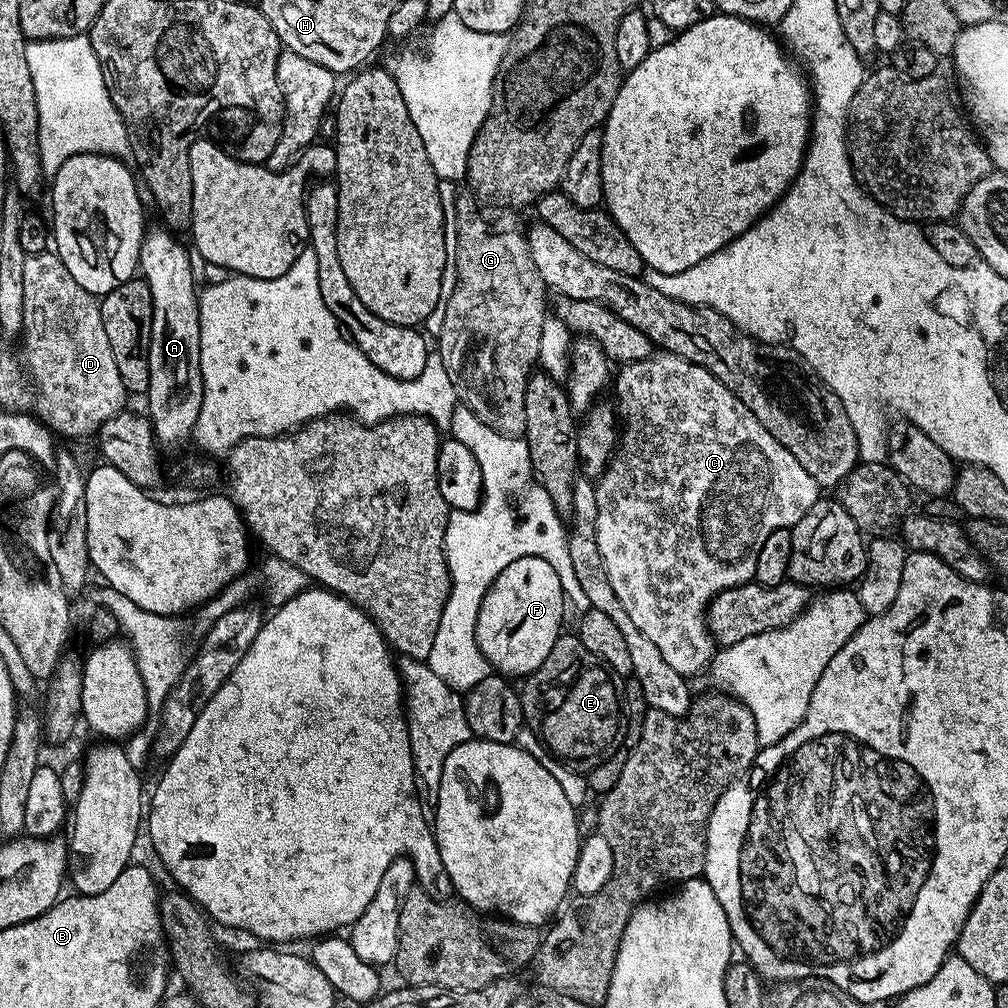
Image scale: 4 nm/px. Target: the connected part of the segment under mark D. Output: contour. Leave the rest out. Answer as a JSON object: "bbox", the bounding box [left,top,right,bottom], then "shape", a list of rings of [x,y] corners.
{"bbox":[22,250,126,436],"shape":[[[45,250],[28,256],[26,258],[26,266],[24,267],[24,297],[22,298],[22,318],[24,326],[22,329],[22,337],[24,336],[24,364],[28,367],[28,372],[32,375],[32,380],[36,383],[36,392],[40,397],[36,400],[36,408],[39,419],[43,421],[49,429],[55,433],[61,432],[64,436],[88,436],[99,433],[100,427],[107,420],[114,418],[118,413],[125,411],[126,393],[122,386],[122,378],[118,374],[118,366],[114,362],[114,350],[110,350],[110,338],[106,338],[106,326],[102,326],[102,314],[97,297],[91,296],[86,290],[82,290],[82,286],[78,286],[78,282],[74,282],[74,278],[70,278],[70,274],[66,270],[66,266],[61,262],[55,251]]]}

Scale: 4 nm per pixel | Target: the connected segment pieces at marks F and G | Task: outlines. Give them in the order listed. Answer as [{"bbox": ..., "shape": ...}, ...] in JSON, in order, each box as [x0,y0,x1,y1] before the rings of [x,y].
[{"bbox":[476,556,566,678],"shape":[[[527,556],[510,562],[490,586],[478,610],[476,641],[489,665],[508,678],[527,678],[546,662],[554,642],[562,634],[566,593],[554,566],[542,558]]]},{"bbox":[438,194,546,436],"shape":[[[460,194],[456,197],[457,280],[448,305],[446,306],[446,316],[443,319],[442,330],[438,337],[438,343],[440,343],[440,345],[438,345],[438,351],[442,358],[442,366],[446,366],[446,374],[450,374],[450,382],[454,382],[457,397],[462,401],[463,407],[469,408],[479,420],[486,422],[486,426],[498,430],[504,436],[520,436],[526,426],[526,382],[537,367],[536,359],[541,359],[542,356],[538,342],[542,338],[542,322],[546,315],[546,309],[544,309],[544,292],[546,293],[546,285],[534,266],[534,258],[530,258],[526,228],[525,225],[520,225],[519,218],[516,217],[514,213],[507,212],[507,210],[504,209],[507,207],[484,207],[478,203],[475,195],[467,195],[468,196],[464,196],[464,194]]]}]

